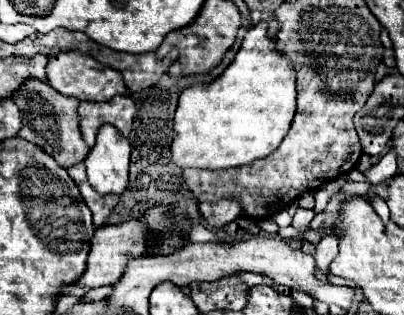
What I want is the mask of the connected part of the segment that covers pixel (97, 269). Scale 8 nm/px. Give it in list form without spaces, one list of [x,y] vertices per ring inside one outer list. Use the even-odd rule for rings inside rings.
[[[127,220],[127,222],[97,228],[95,236],[91,240],[87,272],[79,278],[79,282],[75,286],[95,288],[95,286],[115,284],[123,276],[123,270],[131,258],[149,256],[147,246],[155,246],[155,242],[151,240],[151,234],[147,234],[147,226],[143,226],[143,222],[139,222],[139,220]]]

